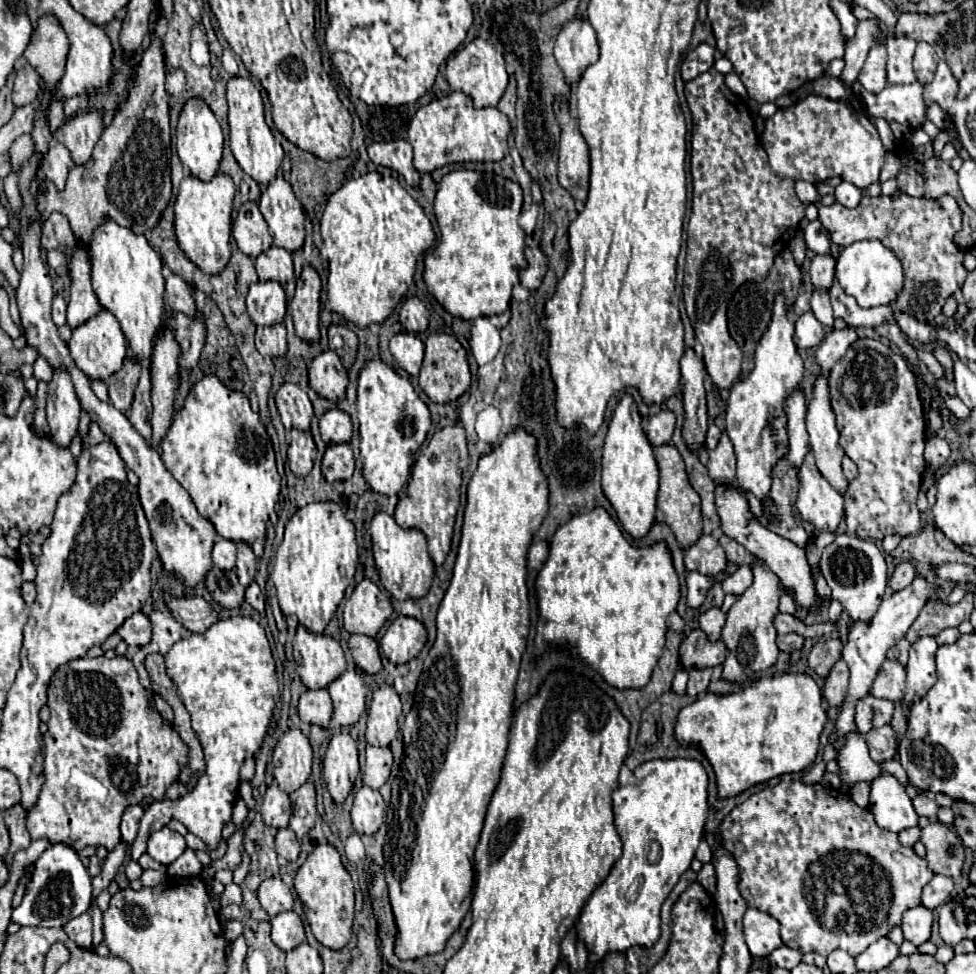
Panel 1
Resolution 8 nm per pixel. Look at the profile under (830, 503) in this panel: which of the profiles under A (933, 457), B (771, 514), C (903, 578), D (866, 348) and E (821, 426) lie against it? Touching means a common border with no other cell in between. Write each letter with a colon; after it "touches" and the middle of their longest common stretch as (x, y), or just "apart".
A: apart
B: touches (796, 497)
C: apart
D: touches (844, 505)
E: touches (823, 475)

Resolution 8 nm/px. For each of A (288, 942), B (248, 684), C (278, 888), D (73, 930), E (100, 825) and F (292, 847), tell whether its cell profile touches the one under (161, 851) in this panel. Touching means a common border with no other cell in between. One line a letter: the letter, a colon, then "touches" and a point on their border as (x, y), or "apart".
A: apart
B: touches (151, 834)
C: apart
D: apart
E: apart
F: apart

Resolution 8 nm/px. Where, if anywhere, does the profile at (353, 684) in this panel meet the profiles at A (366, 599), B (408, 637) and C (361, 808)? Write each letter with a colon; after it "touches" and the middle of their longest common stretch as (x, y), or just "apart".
A: apart
B: apart
C: apart

